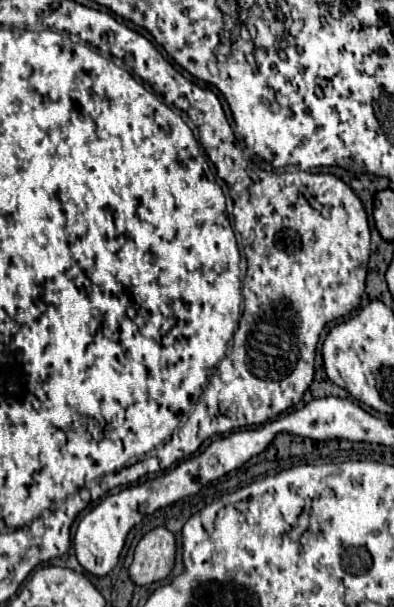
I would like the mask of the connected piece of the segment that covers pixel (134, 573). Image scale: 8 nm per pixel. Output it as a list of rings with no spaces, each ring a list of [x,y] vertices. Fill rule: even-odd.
[[[160,526],[150,530],[136,546],[134,560],[130,564],[130,580],[138,586],[146,586],[164,580],[174,566],[176,540],[174,534]]]

